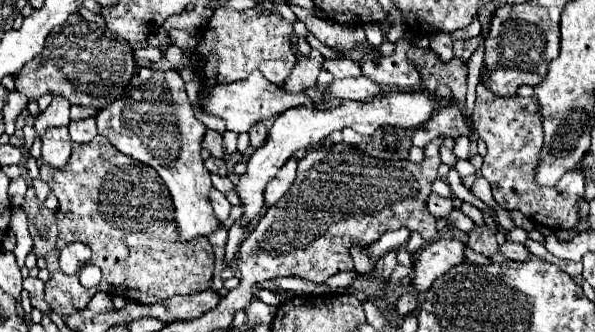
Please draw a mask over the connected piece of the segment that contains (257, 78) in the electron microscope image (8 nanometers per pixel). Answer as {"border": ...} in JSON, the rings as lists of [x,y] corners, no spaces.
{"border":[[[259,71],[251,73],[245,81],[219,83],[215,87],[203,87],[199,91],[199,107],[209,115],[221,117],[227,131],[235,131],[235,133],[247,133],[253,123],[271,121],[275,115],[299,105],[311,105],[309,97],[303,93],[283,91],[279,85],[273,85],[271,81],[267,81]]]}

